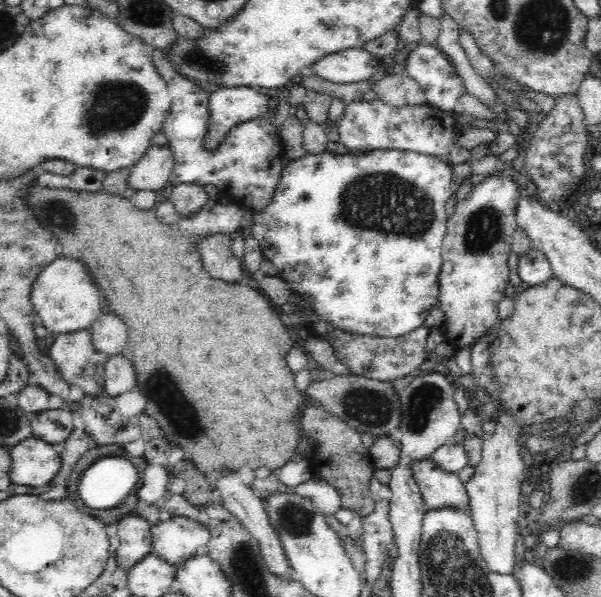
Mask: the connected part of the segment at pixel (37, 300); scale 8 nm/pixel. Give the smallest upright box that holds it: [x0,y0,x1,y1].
[29,254,104,336]

